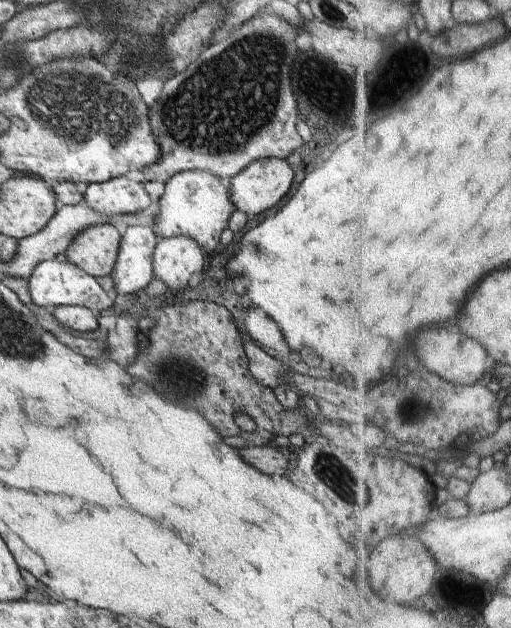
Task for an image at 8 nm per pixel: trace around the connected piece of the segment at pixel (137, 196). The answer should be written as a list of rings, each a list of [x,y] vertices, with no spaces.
[[[125,177],[90,183],[83,200],[92,210],[107,217],[141,213],[152,203],[142,183]]]

